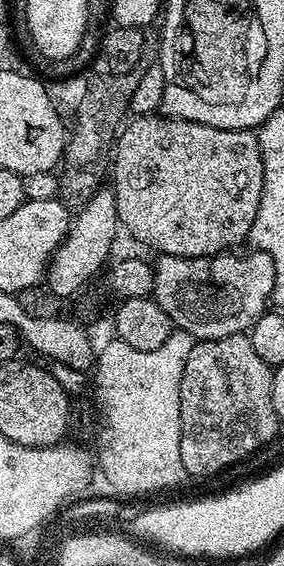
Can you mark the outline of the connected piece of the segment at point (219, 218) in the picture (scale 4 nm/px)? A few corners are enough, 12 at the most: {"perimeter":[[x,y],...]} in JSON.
{"perimeter":[[162,114],[113,145],[119,223],[155,254],[246,241],[259,138]]}

